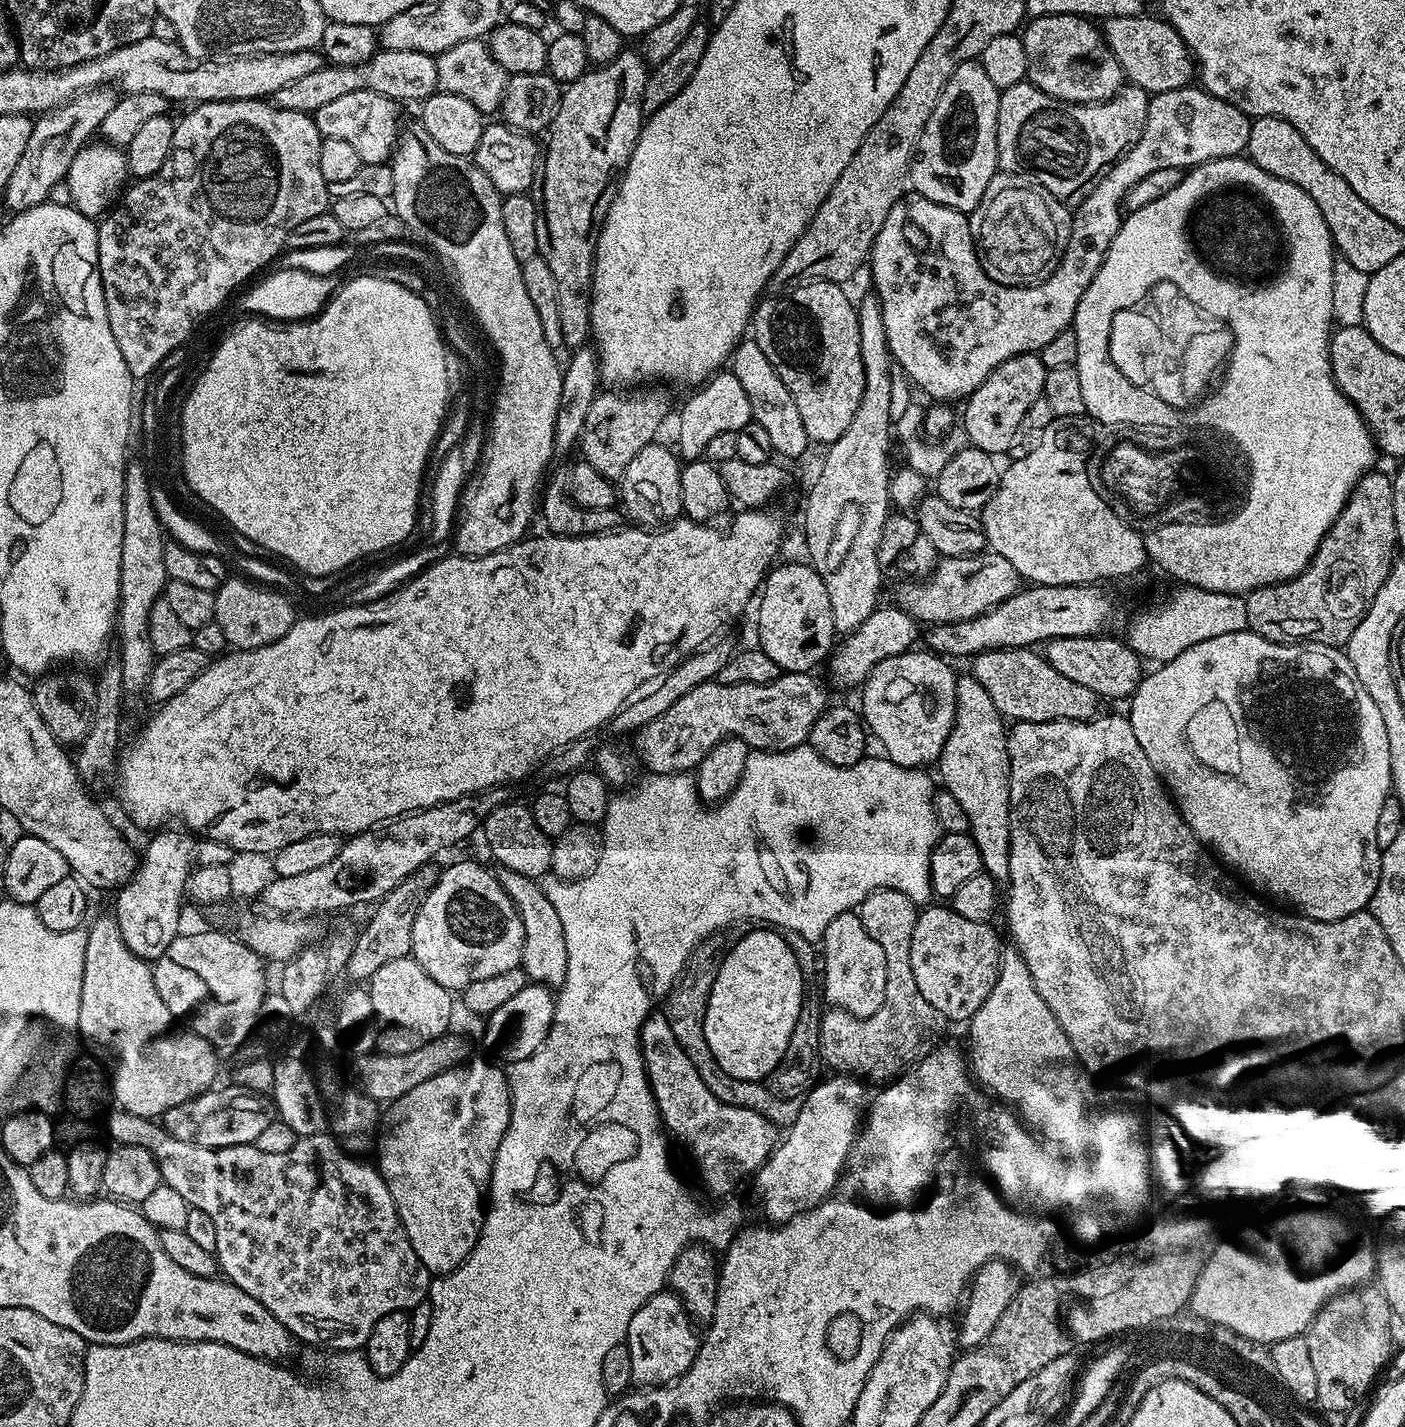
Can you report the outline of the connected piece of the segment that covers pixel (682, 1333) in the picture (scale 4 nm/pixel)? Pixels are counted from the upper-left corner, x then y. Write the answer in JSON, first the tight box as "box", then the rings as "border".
{"box":[626,1290,701,1386],"border":[[[665,1290],[654,1294],[645,1304],[640,1307],[638,1314],[630,1318],[630,1326],[626,1343],[630,1350],[630,1366],[632,1367],[632,1378],[640,1386],[663,1386],[671,1384],[677,1378],[685,1376],[692,1368],[696,1360],[696,1353],[700,1351],[701,1337],[696,1336],[697,1325],[694,1323],[688,1311],[684,1308],[679,1296],[671,1290]]]}

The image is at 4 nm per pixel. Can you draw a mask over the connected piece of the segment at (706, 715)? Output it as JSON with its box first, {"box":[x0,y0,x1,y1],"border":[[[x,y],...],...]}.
{"box":[635,672,826,776],"border":[[[784,672],[774,682],[766,682],[765,684],[722,684],[719,682],[709,682],[696,685],[689,693],[682,695],[682,698],[674,702],[664,714],[658,718],[654,718],[648,725],[635,733],[636,752],[640,755],[641,762],[648,767],[647,771],[649,773],[668,776],[671,772],[691,773],[702,762],[702,758],[706,758],[706,754],[710,754],[710,750],[714,750],[714,746],[718,746],[718,742],[722,742],[723,740],[745,740],[749,749],[762,752],[785,752],[791,748],[797,748],[799,744],[808,744],[814,722],[818,722],[818,718],[824,713],[826,707],[824,688],[814,677],[815,675],[806,672]]]}

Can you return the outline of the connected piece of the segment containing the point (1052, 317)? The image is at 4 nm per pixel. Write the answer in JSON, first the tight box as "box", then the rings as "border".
{"box":[870,86,1252,402],"border":[[[1200,86],[1168,90],[1166,93],[1153,95],[1148,102],[1148,117],[1146,118],[1144,129],[1138,138],[1138,142],[1133,148],[1129,148],[1111,168],[1105,171],[1098,182],[1098,186],[1094,186],[1091,194],[1081,204],[1075,205],[1074,211],[1070,216],[1070,235],[1067,237],[1062,249],[1062,255],[1059,257],[1055,270],[1047,278],[1033,283],[1031,286],[999,284],[985,274],[980,265],[980,259],[976,257],[976,243],[972,241],[968,216],[963,212],[959,212],[952,204],[939,204],[933,200],[926,199],[924,196],[917,196],[915,194],[908,194],[897,200],[896,205],[886,214],[886,222],[882,222],[882,230],[878,230],[878,234],[874,238],[870,253],[870,265],[872,264],[872,284],[876,287],[874,289],[874,295],[882,306],[882,322],[886,326],[886,342],[888,343],[888,349],[892,351],[893,361],[898,365],[899,371],[901,368],[926,395],[933,396],[931,398],[933,401],[953,402],[952,400],[960,399],[960,401],[963,401],[972,395],[974,389],[982,386],[982,382],[986,382],[988,375],[998,366],[1002,366],[1002,362],[1006,362],[1010,358],[1021,356],[1027,352],[1039,353],[1040,349],[1058,337],[1058,334],[1072,327],[1076,319],[1078,302],[1082,302],[1082,294],[1086,294],[1086,286],[1090,286],[1094,274],[1098,274],[1098,270],[1104,261],[1104,255],[1108,253],[1110,246],[1114,242],[1114,238],[1120,233],[1120,225],[1122,223],[1120,203],[1123,200],[1125,203],[1126,197],[1131,193],[1135,183],[1140,182],[1142,178],[1153,173],[1154,170],[1169,169],[1170,167],[1180,167],[1187,170],[1196,167],[1198,164],[1204,164],[1207,160],[1217,160],[1218,158],[1226,158],[1227,156],[1241,155],[1247,149],[1251,125],[1252,120],[1242,110],[1238,110],[1238,106],[1234,106],[1217,96],[1210,95],[1210,93],[1205,92],[1203,87]]]}

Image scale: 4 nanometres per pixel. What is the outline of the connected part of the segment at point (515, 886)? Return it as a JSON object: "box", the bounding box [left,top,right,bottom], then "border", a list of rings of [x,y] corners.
{"box":[500,867,566,986],"border":[[[501,867],[500,884],[506,895],[512,899],[511,907],[518,913],[524,927],[524,945],[520,967],[527,974],[529,981],[547,986],[559,986],[566,978],[566,934],[562,934],[562,922],[558,918],[558,910],[550,903],[550,898],[540,888],[539,879],[532,879],[526,874],[515,873],[514,870]]]}

